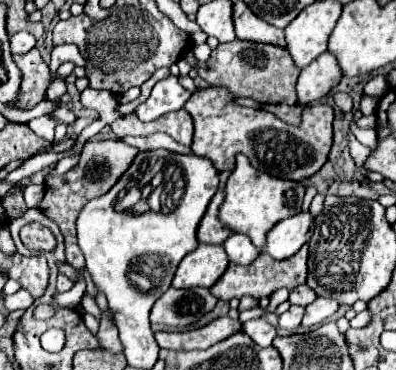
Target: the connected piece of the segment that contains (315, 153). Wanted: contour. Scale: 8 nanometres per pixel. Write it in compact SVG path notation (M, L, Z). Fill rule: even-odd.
M210 86L194 92L185 103L183 108L188 111L194 122L194 155L208 157L218 171L232 171L236 153L244 153L256 169L290 181L304 181L312 177L326 163L328 151L332 147L334 121L334 111L330 105L306 105L302 113L302 125L292 127L261 107L242 107L236 105L234 99L236 97L229 93L226 87Z

